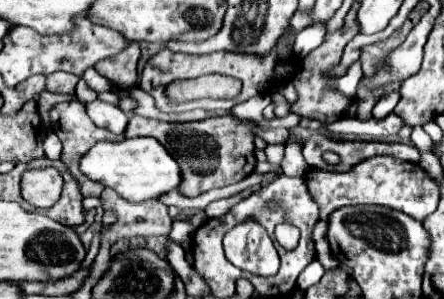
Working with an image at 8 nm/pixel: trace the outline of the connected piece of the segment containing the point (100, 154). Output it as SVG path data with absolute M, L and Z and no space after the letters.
M135 137L123 141L99 141L95 143L79 161L81 173L101 183L103 187L111 187L123 199L139 203L147 199L157 199L161 193L177 189L181 181L179 165L165 151L165 147L153 137Z

